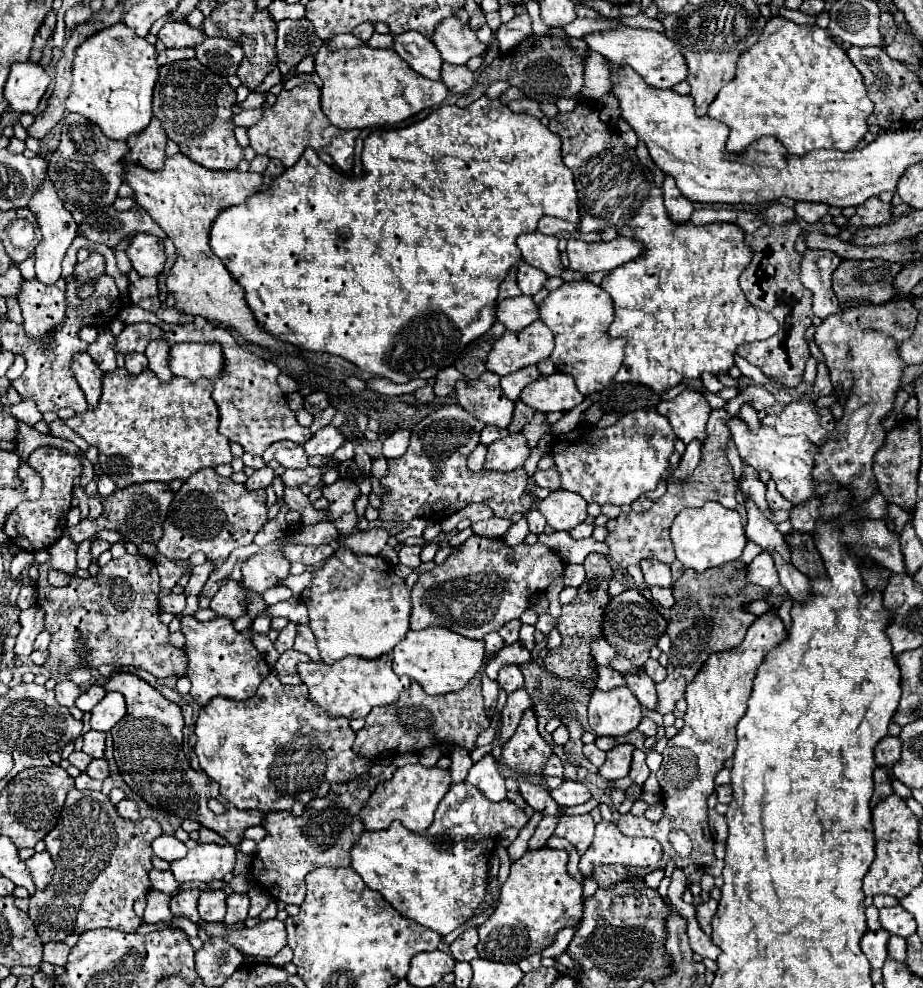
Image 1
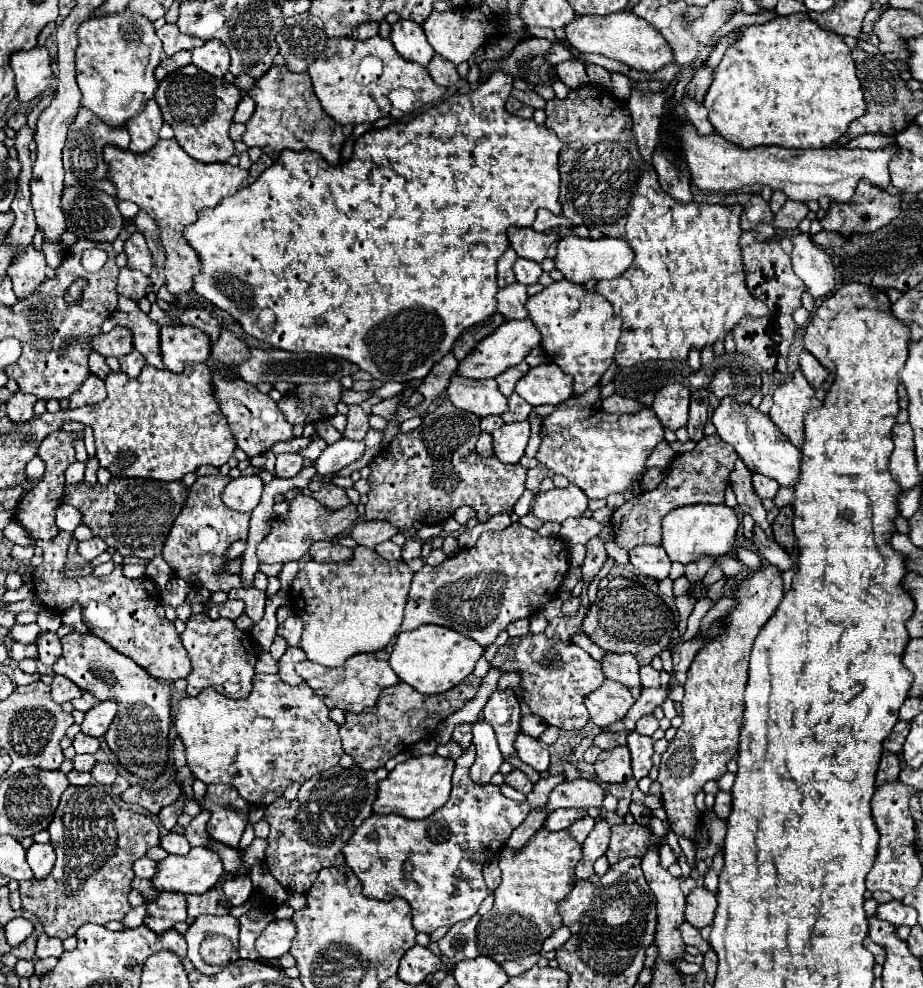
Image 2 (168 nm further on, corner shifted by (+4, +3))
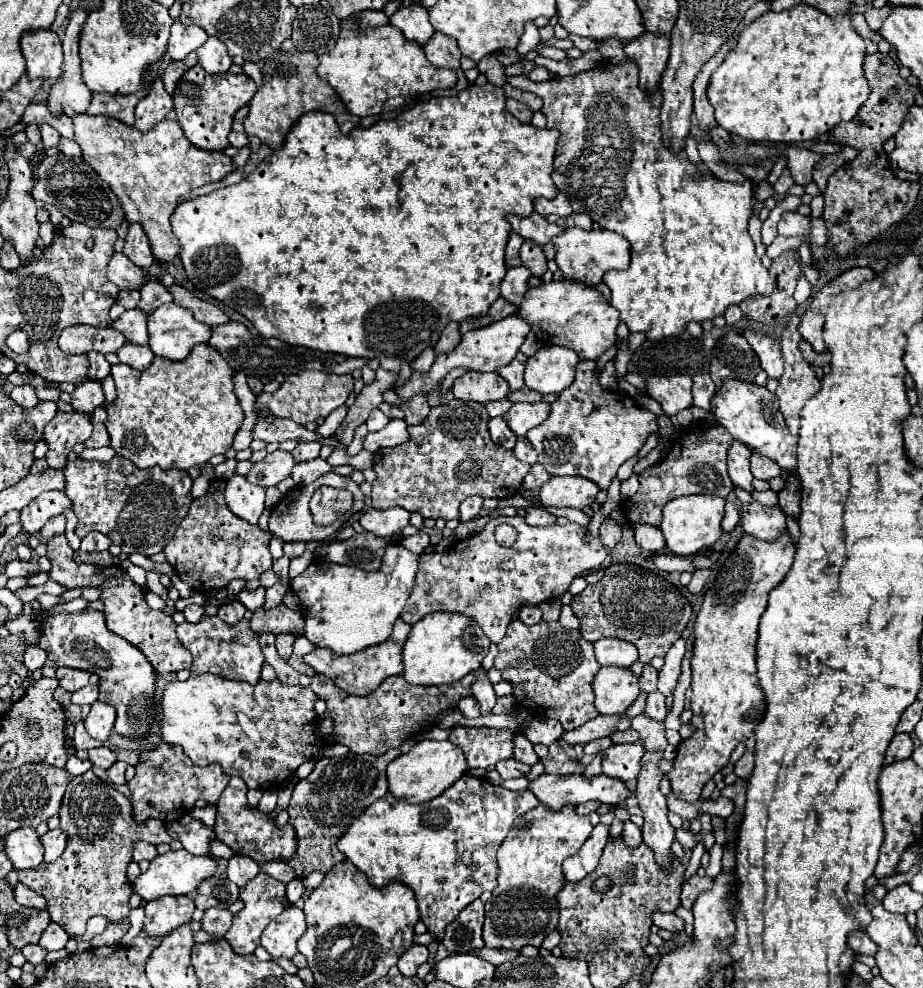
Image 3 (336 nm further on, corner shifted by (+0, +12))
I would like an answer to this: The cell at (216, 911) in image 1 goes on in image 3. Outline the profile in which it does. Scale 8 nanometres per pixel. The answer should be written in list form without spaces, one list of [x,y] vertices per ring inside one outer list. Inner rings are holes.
[[[211,876],[207,882],[201,882],[195,892],[189,894],[197,908],[207,910],[211,906],[215,908],[229,908],[239,898],[239,888],[229,878],[217,878]]]

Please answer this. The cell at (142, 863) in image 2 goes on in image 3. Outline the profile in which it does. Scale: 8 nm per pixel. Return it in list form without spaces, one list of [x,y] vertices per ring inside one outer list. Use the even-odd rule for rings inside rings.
[[[137,842],[135,850],[133,850],[133,860],[141,862],[141,860],[153,860],[157,856],[157,850],[153,844],[147,842]]]

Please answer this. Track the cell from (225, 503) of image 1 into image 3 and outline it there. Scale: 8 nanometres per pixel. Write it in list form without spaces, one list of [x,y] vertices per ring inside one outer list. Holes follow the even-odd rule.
[[[225,480],[211,482],[205,496],[195,498],[175,536],[165,546],[167,562],[175,568],[177,576],[191,584],[197,592],[211,592],[225,588],[231,580],[257,580],[261,572],[269,570],[273,560],[269,552],[269,536],[261,530],[253,530],[251,524],[237,518],[223,498]]]

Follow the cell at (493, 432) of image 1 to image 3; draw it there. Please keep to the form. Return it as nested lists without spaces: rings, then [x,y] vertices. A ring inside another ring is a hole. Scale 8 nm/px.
[[[505,398],[505,400],[497,400],[497,402],[487,402],[487,404],[485,404],[489,416],[503,416],[511,406],[513,406],[513,404],[511,404],[507,398]]]

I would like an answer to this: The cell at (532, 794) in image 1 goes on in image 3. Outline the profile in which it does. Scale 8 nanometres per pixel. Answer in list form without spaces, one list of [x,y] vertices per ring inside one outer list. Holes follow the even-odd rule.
[[[513,758],[509,760],[503,760],[503,762],[497,762],[495,764],[497,772],[501,774],[503,780],[509,780],[509,778],[521,778],[521,776],[527,776],[531,772],[531,766],[523,764],[523,762],[517,762]]]

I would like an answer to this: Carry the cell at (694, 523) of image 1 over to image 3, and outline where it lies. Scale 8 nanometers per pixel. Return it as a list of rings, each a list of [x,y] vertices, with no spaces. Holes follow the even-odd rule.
[[[679,496],[665,504],[661,532],[665,536],[667,548],[677,556],[693,556],[703,548],[713,546],[723,536],[723,506],[725,498],[717,496]]]

